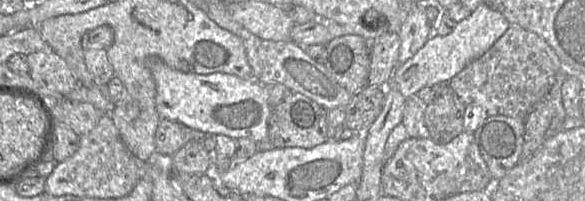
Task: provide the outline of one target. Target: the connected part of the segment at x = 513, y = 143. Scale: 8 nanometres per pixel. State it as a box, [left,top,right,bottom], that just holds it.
[473,116,525,181]

